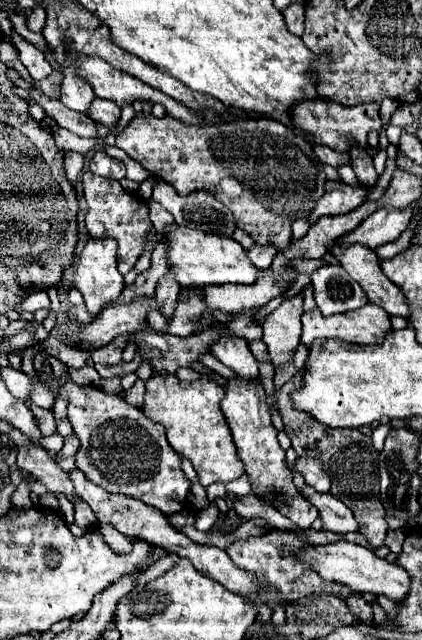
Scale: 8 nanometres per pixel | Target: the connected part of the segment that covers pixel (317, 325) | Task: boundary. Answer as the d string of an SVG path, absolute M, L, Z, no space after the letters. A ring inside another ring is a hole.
M366 304L360 310L344 312L344 314L332 314L332 316L322 316L318 308L304 312L302 314L302 344L310 350L316 340L340 340L346 344L372 344L372 342L382 342L384 334L390 330L390 316L380 310L380 306Z

